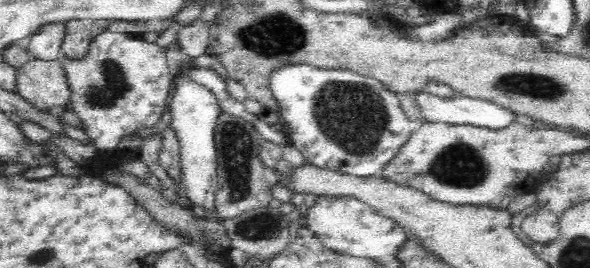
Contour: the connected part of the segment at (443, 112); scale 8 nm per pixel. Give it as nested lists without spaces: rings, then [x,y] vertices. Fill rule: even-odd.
[[[425,92],[415,95],[422,115],[427,122],[467,123],[499,130],[517,122],[517,113],[493,101],[457,95],[441,98]]]

